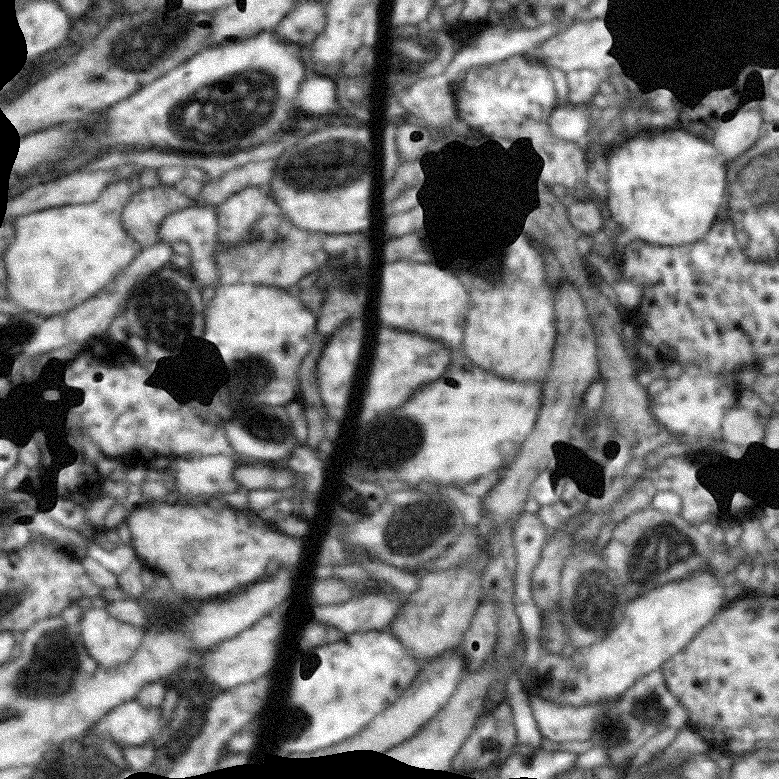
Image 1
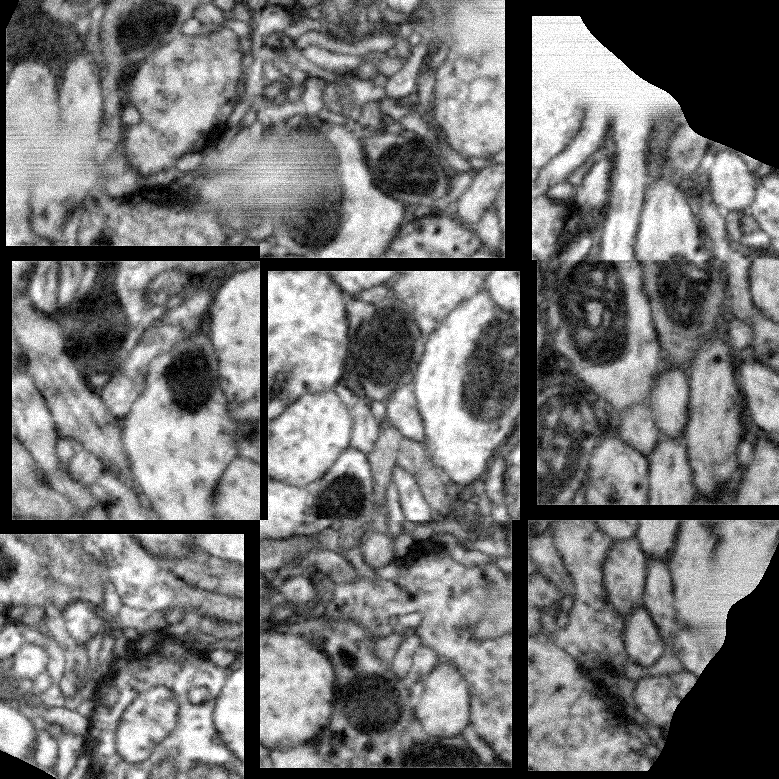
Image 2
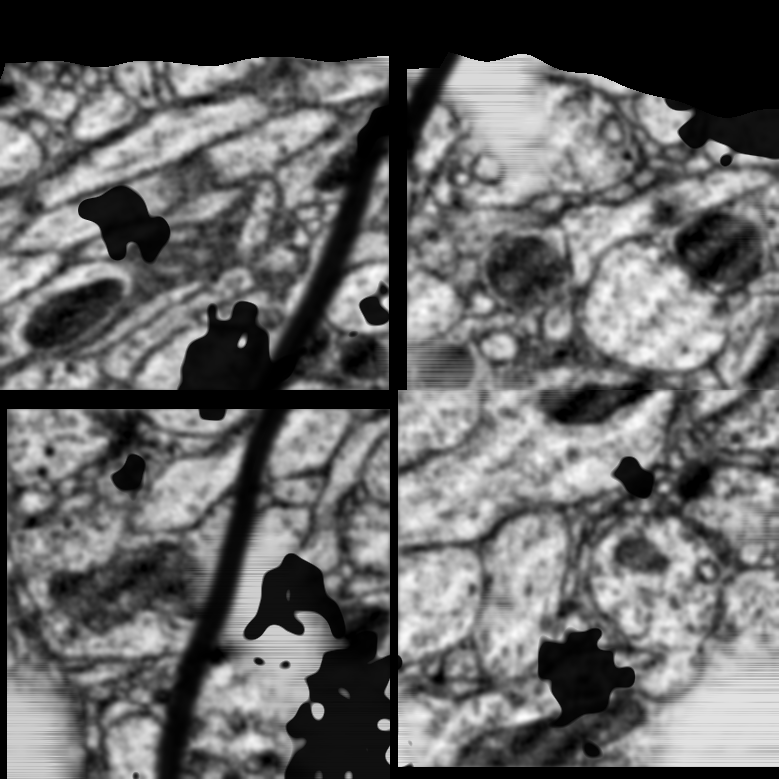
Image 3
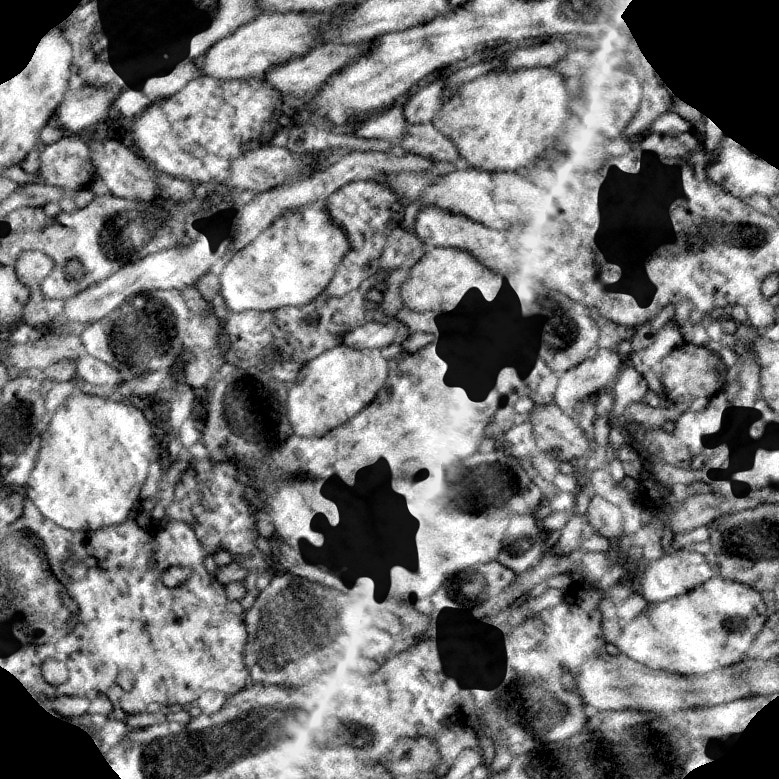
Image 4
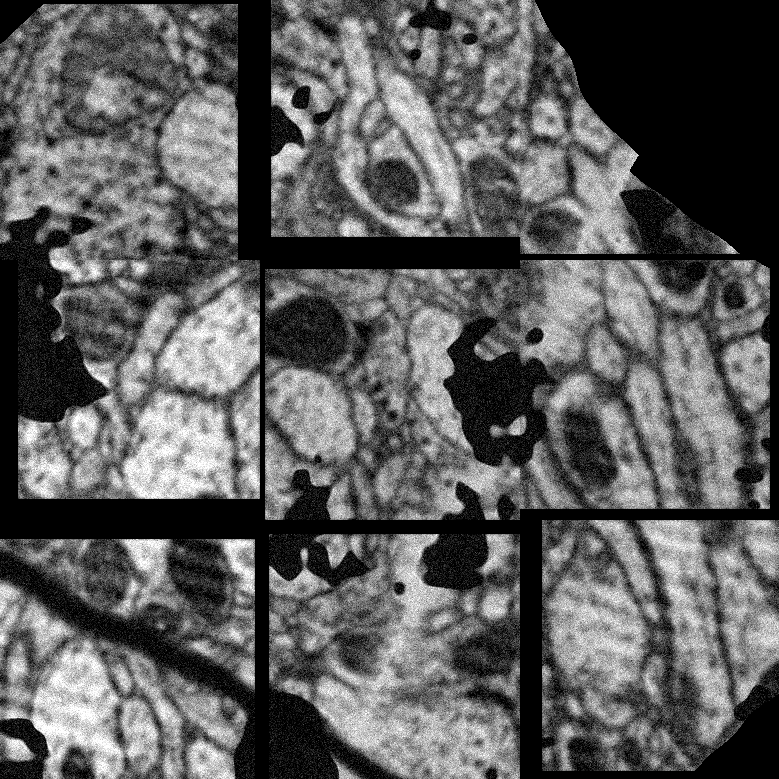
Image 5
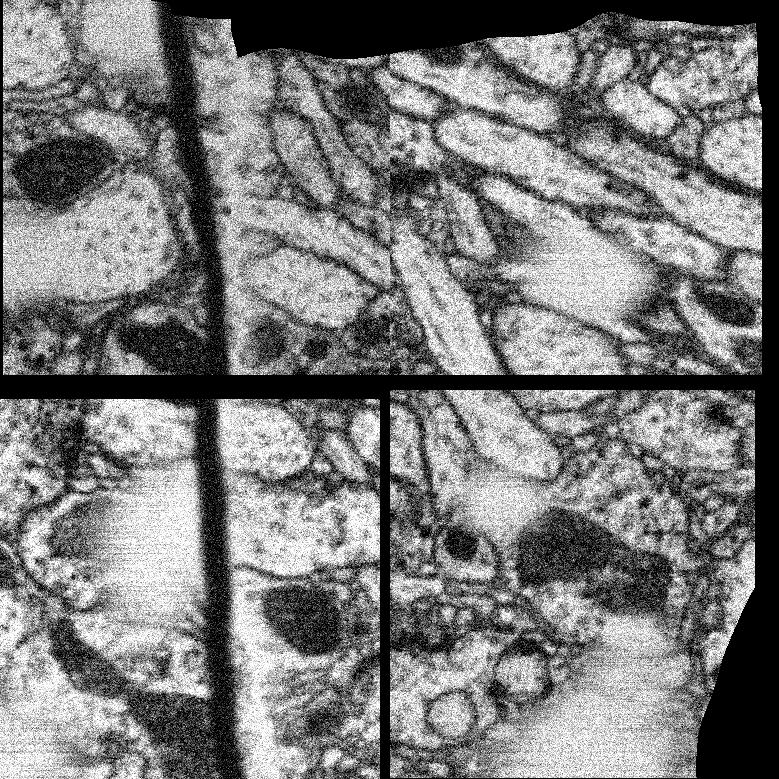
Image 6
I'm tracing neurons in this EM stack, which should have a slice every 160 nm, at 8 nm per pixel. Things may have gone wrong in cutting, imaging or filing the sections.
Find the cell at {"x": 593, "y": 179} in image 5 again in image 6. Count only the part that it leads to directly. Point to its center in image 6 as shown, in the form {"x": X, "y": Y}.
{"x": 396, "y": 94}

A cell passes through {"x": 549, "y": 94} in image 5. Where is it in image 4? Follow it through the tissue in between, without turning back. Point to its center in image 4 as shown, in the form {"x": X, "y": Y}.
{"x": 67, "y": 164}

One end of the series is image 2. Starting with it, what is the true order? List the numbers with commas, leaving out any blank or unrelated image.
2, 1, 5, 4, 6, 3

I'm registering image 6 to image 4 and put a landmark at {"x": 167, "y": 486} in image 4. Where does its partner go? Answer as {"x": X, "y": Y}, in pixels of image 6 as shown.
{"x": 132, "y": 324}

